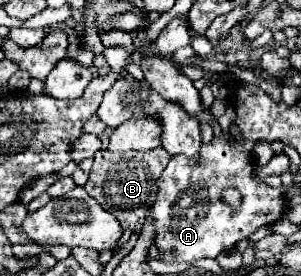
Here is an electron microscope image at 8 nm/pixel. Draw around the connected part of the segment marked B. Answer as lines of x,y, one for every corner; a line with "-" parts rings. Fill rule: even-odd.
164,148
150,150
146,154
142,152
110,152
110,150
98,150
94,154
94,166
86,182
86,192
98,200
98,204
114,214
122,228
128,228
132,232
142,230
144,218
148,208
154,204
154,198
158,194
158,178
162,170
166,168
170,160
170,154
166,154

